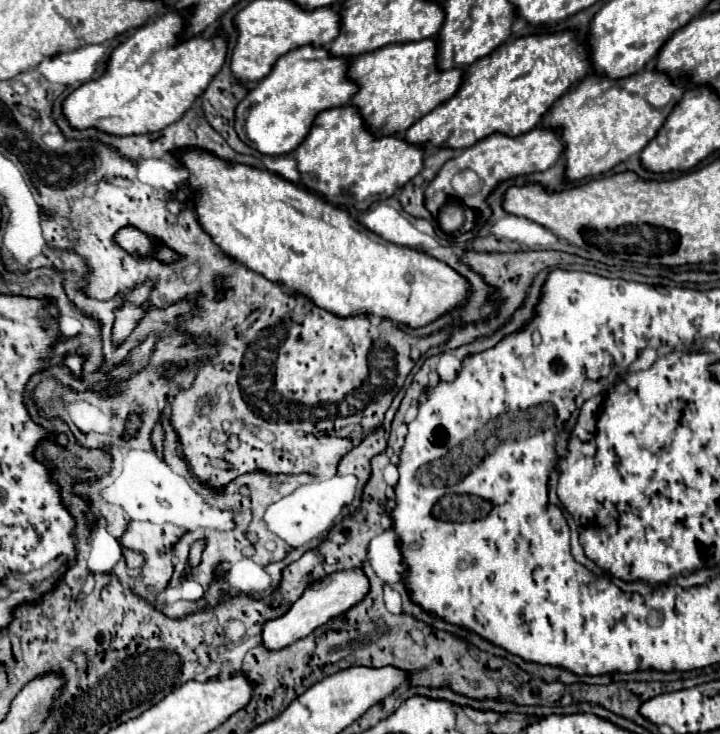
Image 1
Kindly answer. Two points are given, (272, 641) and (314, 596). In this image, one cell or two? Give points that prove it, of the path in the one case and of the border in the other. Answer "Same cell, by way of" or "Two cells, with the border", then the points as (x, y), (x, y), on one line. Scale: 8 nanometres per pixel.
Same cell, by way of (296, 617)

